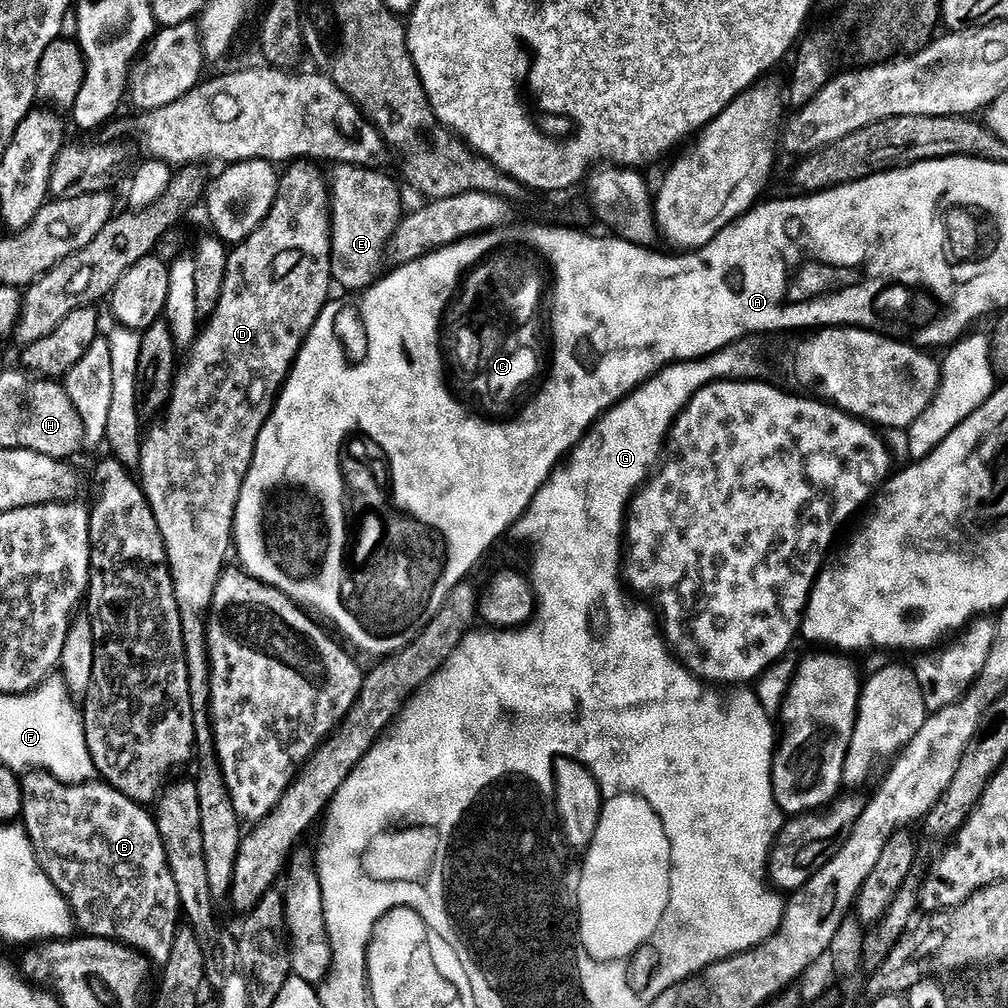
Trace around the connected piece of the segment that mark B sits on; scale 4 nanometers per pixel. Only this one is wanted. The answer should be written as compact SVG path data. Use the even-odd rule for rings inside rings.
M34 769L27 771L21 777L22 790L24 796L22 822L32 839L37 854L41 860L41 866L45 873L51 877L56 872L171 872L169 868L169 858L165 850L165 842L158 830L157 822L153 813L143 804L134 802L133 799L126 798L117 788L109 784L93 780L80 785L65 785L59 781L53 771L49 769Z

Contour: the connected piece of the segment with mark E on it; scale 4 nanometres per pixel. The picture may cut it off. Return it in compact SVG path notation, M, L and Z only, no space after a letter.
M341 165L334 168L334 184L331 183L332 194L332 267L333 283L344 289L359 294L371 288L377 280L387 275L393 268L398 268L408 264L410 261L421 258L422 255L430 253L424 243L416 246L413 252L404 253L404 248L400 243L405 242L406 236L403 231L406 216L404 218L404 208L408 214L413 214L423 208L426 200L418 189L409 186L402 187L392 176L387 176L386 171L381 169L370 169L353 167L351 165Z

